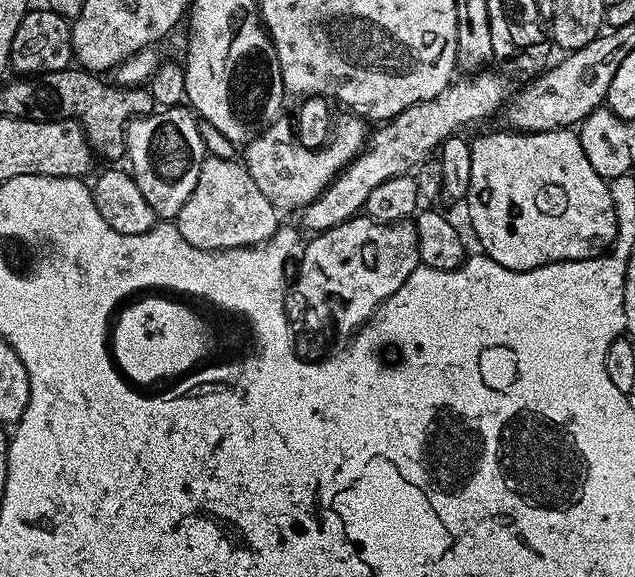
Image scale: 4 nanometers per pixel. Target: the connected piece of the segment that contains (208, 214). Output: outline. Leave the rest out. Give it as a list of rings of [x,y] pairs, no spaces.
[[[208,157],[201,169],[201,181],[185,209],[181,209],[177,226],[181,237],[202,251],[237,251],[243,247],[265,245],[281,226],[280,212],[257,189],[257,181],[239,161]]]

